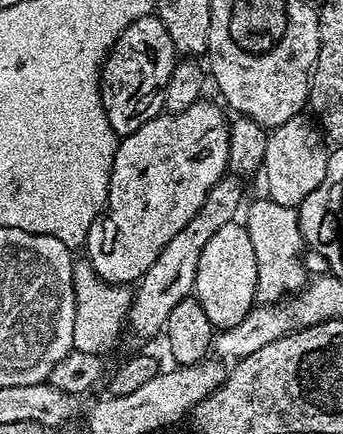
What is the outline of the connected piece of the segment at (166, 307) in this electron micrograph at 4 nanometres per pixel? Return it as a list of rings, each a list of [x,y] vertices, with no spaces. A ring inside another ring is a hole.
[[[224,177],[213,185],[213,189],[209,189],[201,209],[197,209],[189,225],[185,225],[185,229],[181,229],[181,233],[177,233],[177,237],[173,237],[173,241],[169,241],[165,249],[161,249],[157,261],[153,261],[153,265],[149,265],[142,279],[138,280],[134,288],[136,291],[133,291],[129,299],[125,320],[126,330],[128,332],[131,330],[137,338],[151,339],[158,331],[160,334],[166,328],[169,313],[173,313],[174,307],[194,292],[197,261],[201,261],[201,249],[205,249],[209,237],[213,237],[213,233],[217,233],[221,225],[232,223],[238,216],[235,214],[238,213],[239,206],[240,211],[244,206],[243,187],[235,179],[238,178]]]

